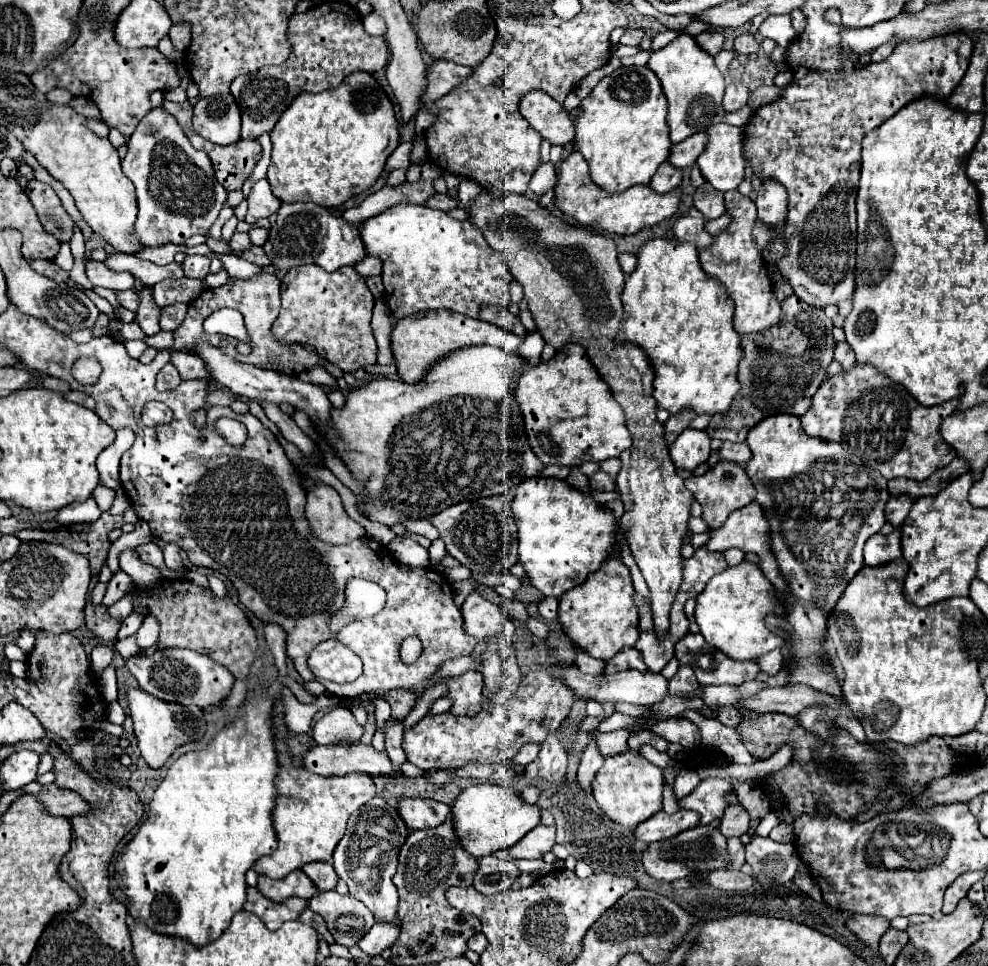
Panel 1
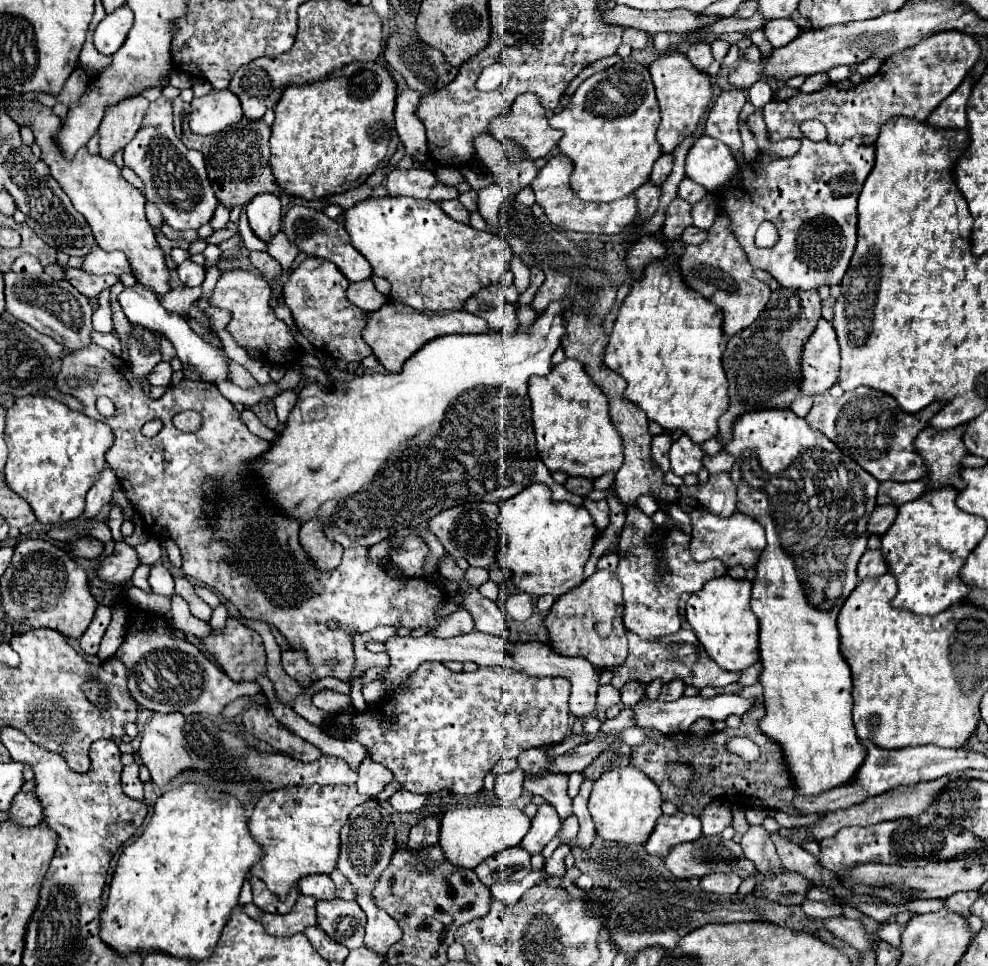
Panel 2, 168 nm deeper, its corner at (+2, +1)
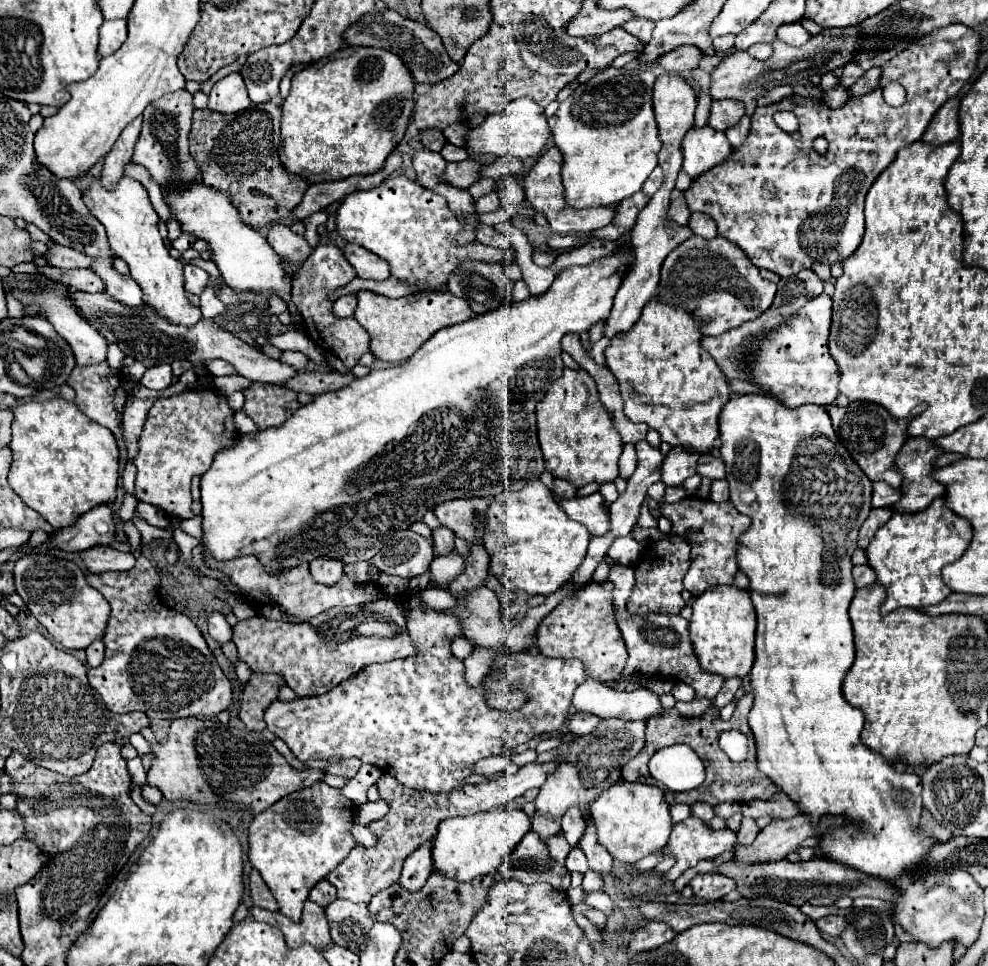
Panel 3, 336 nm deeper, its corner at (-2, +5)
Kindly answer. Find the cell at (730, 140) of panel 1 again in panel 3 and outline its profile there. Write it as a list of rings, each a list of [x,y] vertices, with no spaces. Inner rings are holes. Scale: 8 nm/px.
[[[694,126],[682,140],[682,154],[682,170],[690,178],[696,178],[712,166],[724,162],[724,158],[732,154],[732,146],[724,132],[712,130],[710,126]]]

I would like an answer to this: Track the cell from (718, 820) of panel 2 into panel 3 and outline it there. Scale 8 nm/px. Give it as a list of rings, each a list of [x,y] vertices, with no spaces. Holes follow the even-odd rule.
[[[696,802],[696,804],[692,804],[692,808],[690,808],[690,810],[692,810],[692,814],[694,814],[694,816],[698,816],[698,818],[700,818],[700,820],[704,820],[704,822],[706,822],[706,820],[710,820],[710,818],[714,816],[712,806],[708,806],[706,802]]]

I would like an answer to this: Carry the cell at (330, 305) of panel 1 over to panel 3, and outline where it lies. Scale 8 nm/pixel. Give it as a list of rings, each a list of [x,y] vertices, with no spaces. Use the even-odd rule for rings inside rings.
[[[320,244],[314,248],[308,262],[304,262],[302,272],[292,282],[292,304],[300,310],[304,324],[304,334],[324,352],[336,354],[348,370],[352,370],[360,356],[370,350],[370,338],[368,332],[354,320],[354,318],[336,318],[332,314],[332,302],[328,300],[328,294],[334,292],[340,286],[346,286],[352,278],[356,278],[356,270],[348,264],[344,258],[344,252],[334,244]]]

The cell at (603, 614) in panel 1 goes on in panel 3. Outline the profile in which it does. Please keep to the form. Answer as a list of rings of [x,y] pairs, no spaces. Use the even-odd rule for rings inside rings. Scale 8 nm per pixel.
[[[588,584],[572,600],[562,600],[538,626],[536,646],[550,658],[578,658],[590,678],[598,682],[616,682],[626,668],[626,646],[620,638],[612,614],[612,586]]]

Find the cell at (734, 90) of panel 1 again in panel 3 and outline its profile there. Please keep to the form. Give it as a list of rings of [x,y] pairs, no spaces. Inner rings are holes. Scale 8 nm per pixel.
[[[714,100],[710,104],[708,126],[712,126],[714,130],[726,130],[726,128],[734,126],[742,116],[744,116],[744,104],[742,102],[732,102],[732,100],[716,102]]]

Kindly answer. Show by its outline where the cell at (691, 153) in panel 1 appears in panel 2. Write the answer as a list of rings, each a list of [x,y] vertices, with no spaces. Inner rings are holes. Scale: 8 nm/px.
[[[662,154],[662,156],[656,160],[654,168],[652,168],[650,182],[654,182],[654,184],[662,184],[662,182],[670,176],[672,166],[674,166],[674,156],[672,156],[672,154]]]

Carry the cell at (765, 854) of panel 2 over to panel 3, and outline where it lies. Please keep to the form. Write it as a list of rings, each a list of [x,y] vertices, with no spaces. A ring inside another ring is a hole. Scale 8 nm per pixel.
[[[742,818],[740,830],[736,832],[736,834],[738,834],[738,844],[752,844],[758,832],[760,832],[760,830],[758,830],[758,826],[756,826],[756,820],[752,820],[752,818]]]

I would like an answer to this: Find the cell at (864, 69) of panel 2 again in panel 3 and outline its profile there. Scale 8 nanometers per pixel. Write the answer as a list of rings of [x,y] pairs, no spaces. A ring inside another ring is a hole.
[[[850,62],[850,64],[846,64],[844,66],[844,72],[842,72],[842,76],[840,76],[840,82],[844,84],[844,86],[852,86],[860,76],[864,74],[864,70],[858,66],[858,64],[854,64],[854,62]]]

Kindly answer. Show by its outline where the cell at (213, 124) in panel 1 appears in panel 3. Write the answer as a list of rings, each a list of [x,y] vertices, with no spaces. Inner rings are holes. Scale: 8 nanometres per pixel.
[[[228,74],[212,86],[210,100],[208,100],[210,110],[222,112],[222,114],[234,114],[250,106],[252,102],[248,98],[246,84],[240,74]]]

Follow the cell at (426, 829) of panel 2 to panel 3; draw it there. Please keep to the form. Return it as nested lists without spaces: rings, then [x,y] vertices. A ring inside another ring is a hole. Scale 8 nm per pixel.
[[[428,844],[422,846],[418,852],[410,854],[410,858],[406,858],[400,876],[400,886],[406,888],[408,892],[418,892],[426,884],[430,874],[432,874],[432,856]]]

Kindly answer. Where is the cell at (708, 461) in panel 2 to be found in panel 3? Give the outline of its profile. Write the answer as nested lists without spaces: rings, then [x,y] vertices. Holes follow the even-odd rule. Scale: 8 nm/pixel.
[[[702,454],[698,458],[696,472],[710,480],[722,480],[724,478],[724,462],[720,458],[714,458],[712,454]]]

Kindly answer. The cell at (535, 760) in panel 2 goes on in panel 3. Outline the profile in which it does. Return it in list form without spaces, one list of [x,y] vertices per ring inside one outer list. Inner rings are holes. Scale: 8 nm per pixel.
[[[572,806],[572,810],[568,810],[568,814],[564,814],[564,818],[562,818],[562,834],[564,834],[566,842],[570,844],[570,848],[578,846],[584,832],[586,832],[586,822],[584,822],[580,810],[576,806]]]

